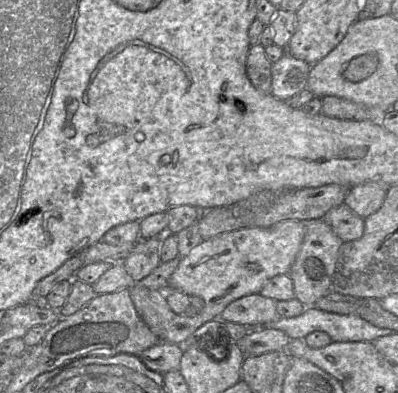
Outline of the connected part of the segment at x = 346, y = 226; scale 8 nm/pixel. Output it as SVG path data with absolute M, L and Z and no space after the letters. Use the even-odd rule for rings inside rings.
M344 203L330 209L322 219L343 242L357 240L364 234L364 219Z

